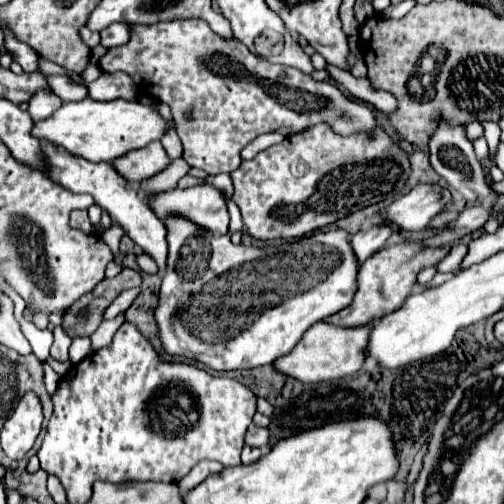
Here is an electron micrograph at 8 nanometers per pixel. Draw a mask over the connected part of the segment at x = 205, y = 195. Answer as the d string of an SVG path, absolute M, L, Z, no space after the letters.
M197 185L189 189L171 189L153 193L147 197L151 209L159 219L183 217L199 227L205 227L213 235L225 235L229 227L229 213L219 189L209 185Z

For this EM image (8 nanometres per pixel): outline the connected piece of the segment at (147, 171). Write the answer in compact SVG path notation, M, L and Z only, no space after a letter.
M151 141L149 145L137 151L129 151L121 159L115 159L113 167L117 167L117 171L121 171L121 175L125 175L131 183L139 183L163 171L169 165L169 161L171 159L167 157L163 145L159 141Z

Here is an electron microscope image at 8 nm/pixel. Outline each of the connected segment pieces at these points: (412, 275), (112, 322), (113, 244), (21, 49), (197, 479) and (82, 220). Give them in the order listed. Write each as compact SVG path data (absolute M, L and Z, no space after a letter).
M415 241L393 245L393 247L385 247L385 249L377 251L375 255L371 255L359 267L359 273L357 273L357 291L353 295L353 301L345 309L341 309L335 315L327 317L325 321L331 323L331 325L339 325L339 327L373 325L383 315L387 315L391 311L397 311L401 307L401 303L407 299L407 295L411 293L413 283L417 283L417 273L423 267L429 267L429 265L435 267L445 257L447 251L449 251L449 247L427 249L427 251L419 253L419 243L415 243Z
M123 315L115 317L115 319L109 319L109 321L103 321L101 327L91 335L91 347L93 347L93 351L99 351L99 349L111 345L113 335L115 335L115 331L123 325L123 321L125 321Z
M111 221L111 227L103 233L103 239L105 239L105 243L111 247L111 251L117 255L119 253L119 239L123 237L123 231L121 231L121 227L119 227L119 223L115 223L115 221Z
M5 35L5 49L13 55L13 61L17 61L25 73L37 71L37 53L23 41L15 39L13 35Z
M201 461L197 467L193 467L193 471L191 471L185 479L181 479L181 481L177 483L181 495L185 495L185 491L189 491L193 485L205 481L209 475L213 475L213 473L217 473L217 471L221 471L221 463L215 463L215 461Z
M73 211L71 225L77 229L83 229L83 231L91 231L91 221L89 221L87 211Z

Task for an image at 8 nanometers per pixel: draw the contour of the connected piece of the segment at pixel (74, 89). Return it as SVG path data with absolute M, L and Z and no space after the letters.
M53 75L47 79L49 79L49 87L53 87L53 93L63 101L81 101L89 95L87 87L81 83L75 83L69 75L61 75L61 77Z

